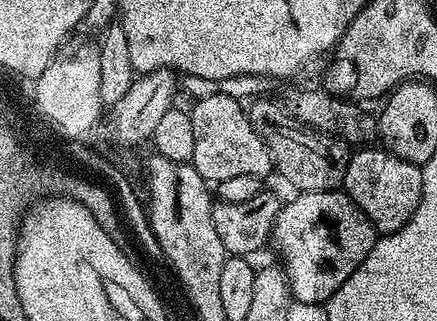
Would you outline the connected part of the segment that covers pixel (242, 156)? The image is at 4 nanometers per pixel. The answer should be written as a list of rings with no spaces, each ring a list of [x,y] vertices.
[[[216,93],[197,99],[192,105],[194,154],[190,162],[204,180],[219,182],[226,178],[239,178],[242,174],[264,178],[267,172],[273,171],[268,148],[254,130],[245,105],[239,99]]]

